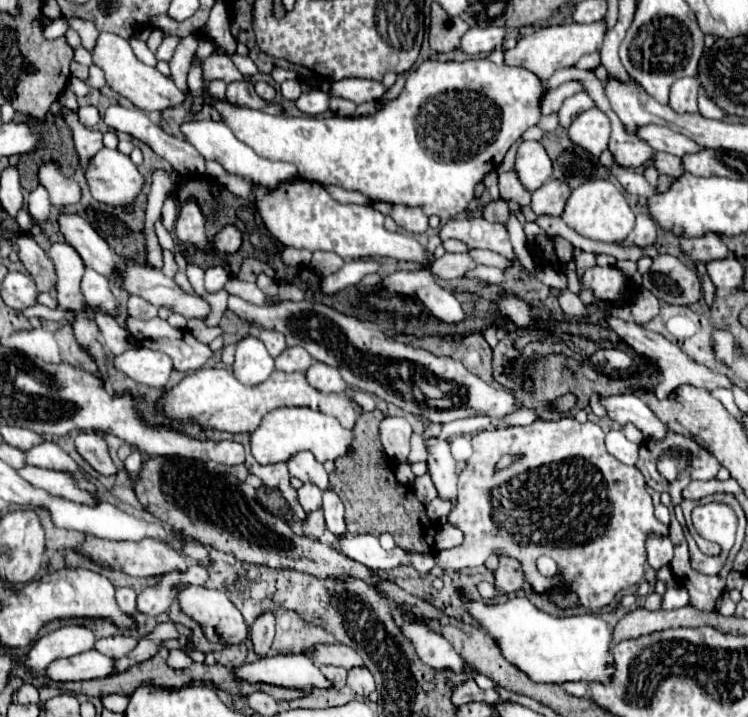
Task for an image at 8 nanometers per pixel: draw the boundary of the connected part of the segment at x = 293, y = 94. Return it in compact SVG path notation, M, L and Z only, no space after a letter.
M298 79L296 81L284 81L282 83L282 95L284 95L284 99L294 101L294 99L300 97L300 93L302 93L302 89L300 89L300 81Z

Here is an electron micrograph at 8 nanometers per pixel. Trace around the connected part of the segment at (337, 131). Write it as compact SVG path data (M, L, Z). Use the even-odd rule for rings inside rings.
M468 59L468 61L424 61L416 71L412 71L408 75L408 81L406 81L406 87L404 91L398 95L398 99L382 105L372 117L274 117L274 115L266 115L262 111L254 111L254 109L248 109L248 107L242 107L242 105L236 105L236 103L230 103L228 99L216 99L208 93L208 85L204 85L204 103L210 105L220 117L222 117L222 123L230 127L230 131L242 141L246 143L248 147L252 147L260 157L266 157L270 161L288 161L288 163L296 163L298 167L298 175L302 179L308 179L308 181L316 181L316 183L322 183L322 185L336 185L336 187L344 187L344 189L354 189L354 191L360 191L364 193L368 199L372 201L386 201L386 203L392 203L392 205L408 205L408 207L420 207L424 209L424 213L430 217L430 215L438 215L442 221L448 221L452 217L456 217L460 211L464 211L468 207L468 203L474 199L474 187L476 183L480 183L484 179L484 175L492 169L496 169L506 151L512 147L512 143L516 143L520 139L520 135L530 127L530 125L536 125L538 119L540 119L540 99L542 99L542 81L532 75L528 69L524 67L510 67L510 65L494 65L492 61L488 59Z

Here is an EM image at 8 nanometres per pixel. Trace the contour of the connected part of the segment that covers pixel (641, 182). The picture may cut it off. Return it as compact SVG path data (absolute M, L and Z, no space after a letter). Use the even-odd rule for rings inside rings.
M616 161L610 165L610 173L620 181L620 185L632 193L632 195L644 195L644 197L652 197L654 189L646 183L646 179L642 175L638 175L636 171L632 169L624 169L620 167Z

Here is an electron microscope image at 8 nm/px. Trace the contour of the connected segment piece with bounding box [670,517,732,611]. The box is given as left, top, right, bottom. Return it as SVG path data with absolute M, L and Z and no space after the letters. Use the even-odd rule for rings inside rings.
M672 517L672 525L670 525L670 539L674 543L674 559L672 559L672 571L678 579L678 583L682 587L688 589L690 593L690 605L700 607L702 611L712 611L714 609L714 601L724 593L724 583L726 583L726 575L732 571L732 559L724 565L724 577L716 575L702 575L698 571L692 569L690 565L690 557L688 557L688 545L682 533L680 523L676 521L676 517Z

